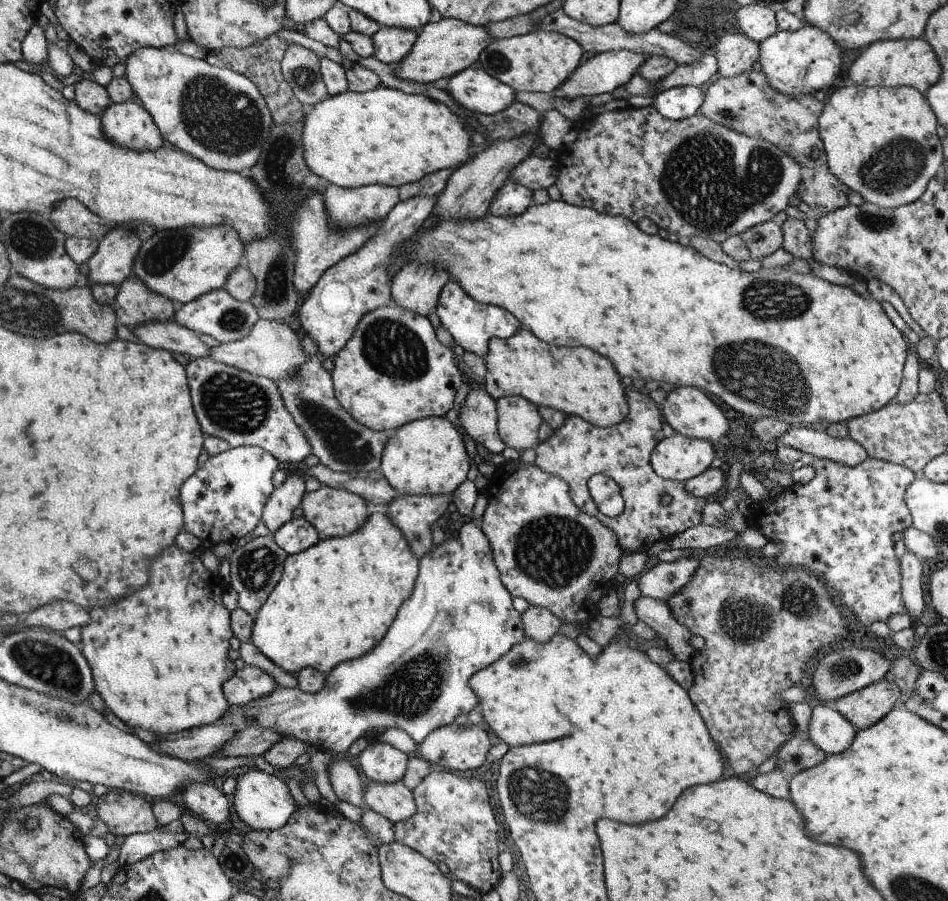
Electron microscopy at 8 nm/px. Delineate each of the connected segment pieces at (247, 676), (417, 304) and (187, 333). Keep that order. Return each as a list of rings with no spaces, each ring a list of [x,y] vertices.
[[[246,665],[224,684],[224,693],[230,705],[248,707],[253,700],[276,691],[278,684],[260,667]]]
[[[408,262],[391,278],[391,295],[399,307],[428,316],[451,274],[435,264]]]
[[[176,320],[154,321],[134,327],[132,332],[140,342],[155,349],[180,352],[190,360],[206,357],[211,348],[193,330],[178,324]]]

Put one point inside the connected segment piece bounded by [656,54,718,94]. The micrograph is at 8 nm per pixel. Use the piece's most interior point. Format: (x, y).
(698, 74)

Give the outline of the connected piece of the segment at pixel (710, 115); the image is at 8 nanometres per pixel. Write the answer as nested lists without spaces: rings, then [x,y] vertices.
[[[758,67],[732,78],[721,77],[705,93],[699,114],[723,127],[738,131],[751,139],[770,141],[801,168],[801,183],[797,193],[813,212],[828,214],[848,205],[850,189],[829,171],[827,152],[819,135],[819,118],[825,101],[819,102],[814,94],[789,97],[770,86],[769,80]]]

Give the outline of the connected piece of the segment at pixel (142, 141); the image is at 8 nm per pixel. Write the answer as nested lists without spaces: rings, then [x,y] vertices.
[[[136,102],[113,103],[102,113],[102,128],[106,132],[106,136],[110,136],[110,140],[114,140],[116,144],[122,144],[122,148],[130,148],[130,150],[156,151],[162,146],[163,137],[161,132],[150,118],[150,113],[146,108],[142,108]]]

